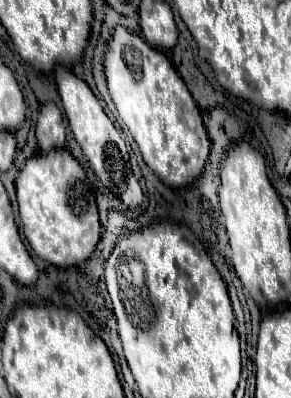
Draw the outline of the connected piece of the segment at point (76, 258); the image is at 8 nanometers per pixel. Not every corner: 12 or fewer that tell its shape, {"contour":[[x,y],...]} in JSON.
{"contour":[[66,148],[16,178],[24,236],[56,268],[92,256],[96,194]]}

